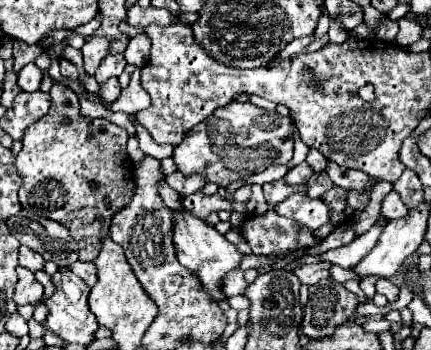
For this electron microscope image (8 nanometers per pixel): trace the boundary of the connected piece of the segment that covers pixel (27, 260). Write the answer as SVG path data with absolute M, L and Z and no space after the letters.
M21 247L19 249L19 265L27 267L29 271L35 273L35 271L41 271L45 267L45 259L39 253L31 251L29 247Z

